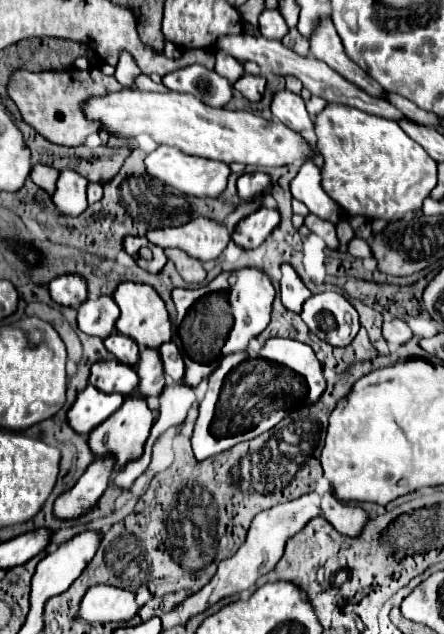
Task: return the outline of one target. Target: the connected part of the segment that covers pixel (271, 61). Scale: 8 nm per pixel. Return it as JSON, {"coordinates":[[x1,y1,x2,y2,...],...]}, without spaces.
{"coordinates":[[229,35,229,37,219,37,217,43,215,43,215,49,223,51,223,53,227,53,227,55,239,59,239,61,255,61,257,65,271,69,275,75,293,75,293,77,297,77,303,83,305,89,311,91,311,95,323,97,329,103,349,105,349,107,367,111,371,115,379,115,379,117,395,119,395,121,397,121,397,117,403,117,403,113,397,111,391,103,377,101,375,97,369,97,363,89,357,89,357,85,353,85,347,79,343,79,337,71,333,71,323,61,315,59,313,55,307,55,307,57,297,55,293,49,281,45,281,41,269,41,265,37,249,37,249,35]]}

